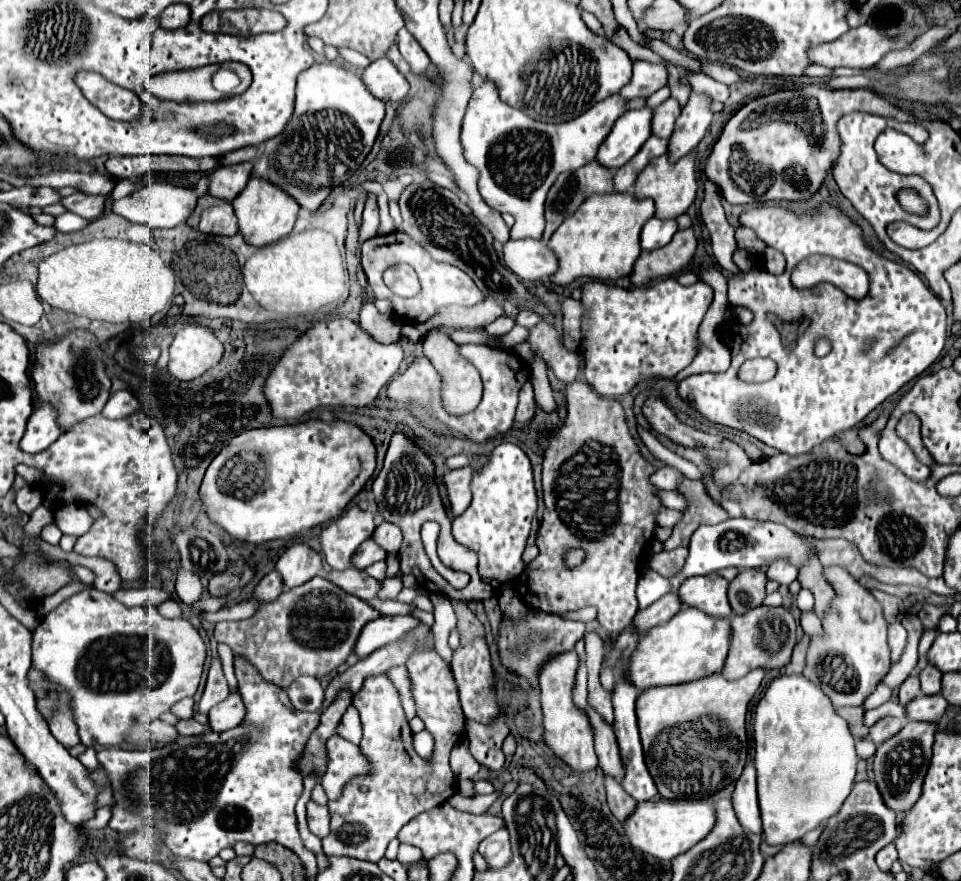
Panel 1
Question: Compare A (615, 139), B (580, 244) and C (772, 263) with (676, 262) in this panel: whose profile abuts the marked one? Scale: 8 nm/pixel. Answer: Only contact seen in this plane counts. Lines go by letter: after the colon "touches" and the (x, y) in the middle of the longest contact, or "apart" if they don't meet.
A: apart
B: touches (635, 262)
C: apart

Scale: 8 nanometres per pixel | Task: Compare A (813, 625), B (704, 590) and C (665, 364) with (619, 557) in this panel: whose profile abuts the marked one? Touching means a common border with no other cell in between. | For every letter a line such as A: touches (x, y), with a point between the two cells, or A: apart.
A: apart
B: apart
C: touches (598, 392)

